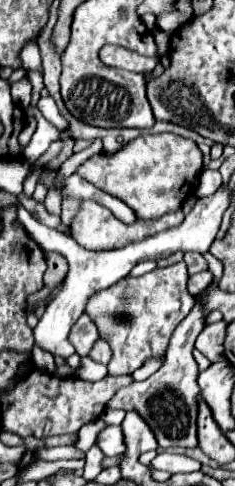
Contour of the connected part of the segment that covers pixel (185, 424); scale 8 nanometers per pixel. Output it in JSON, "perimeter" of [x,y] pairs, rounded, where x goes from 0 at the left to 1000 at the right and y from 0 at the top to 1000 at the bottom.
{"perimeter":[[[847,605],[847,609],[830,609],[821,638],[745,675],[728,704],[711,712],[711,724],[702,724],[694,753],[651,774],[634,774],[617,786],[574,786],[574,790],[506,802],[455,831],[464,840],[515,840],[532,848],[574,844],[643,877],[685,922],[728,922],[728,918],[830,922],[838,918],[830,811],[847,811],[847,790],[838,790],[847,757],[838,757],[838,745],[821,741],[813,724],[830,712],[830,695],[864,679],[864,663],[872,663],[864,605]]]}

